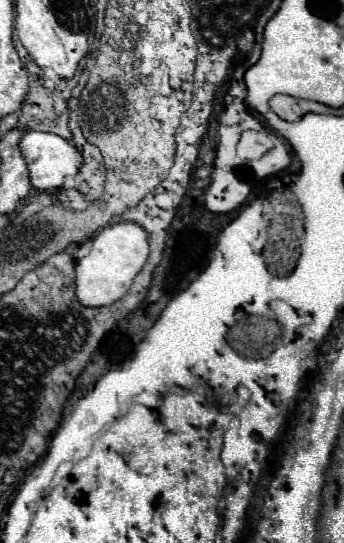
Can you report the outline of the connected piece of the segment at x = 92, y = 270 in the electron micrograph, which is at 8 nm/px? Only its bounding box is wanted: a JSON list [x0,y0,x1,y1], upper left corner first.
[76,221,150,307]

